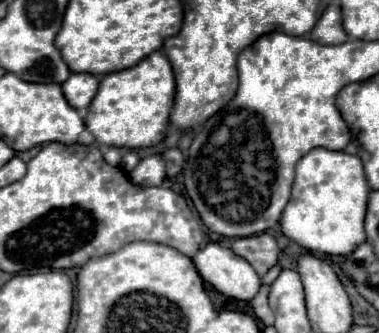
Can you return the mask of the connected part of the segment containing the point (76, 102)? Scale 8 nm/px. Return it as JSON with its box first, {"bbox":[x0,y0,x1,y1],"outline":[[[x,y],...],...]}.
{"bbox":[61,74,99,110],"outline":[[[71,74],[69,80],[61,84],[67,102],[75,110],[83,110],[89,106],[89,102],[97,92],[97,86],[99,86],[99,80],[93,74]]]}

